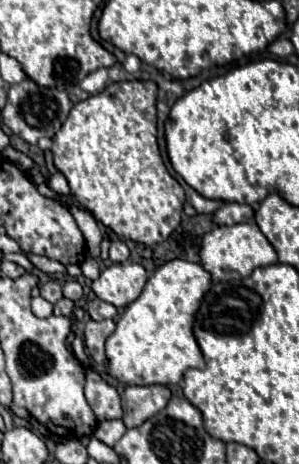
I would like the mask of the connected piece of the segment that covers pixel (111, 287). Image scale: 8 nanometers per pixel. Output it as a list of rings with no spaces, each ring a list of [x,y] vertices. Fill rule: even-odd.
[[[117,263],[101,271],[99,279],[93,281],[93,291],[99,299],[119,307],[133,303],[147,283],[147,271],[139,263]]]

